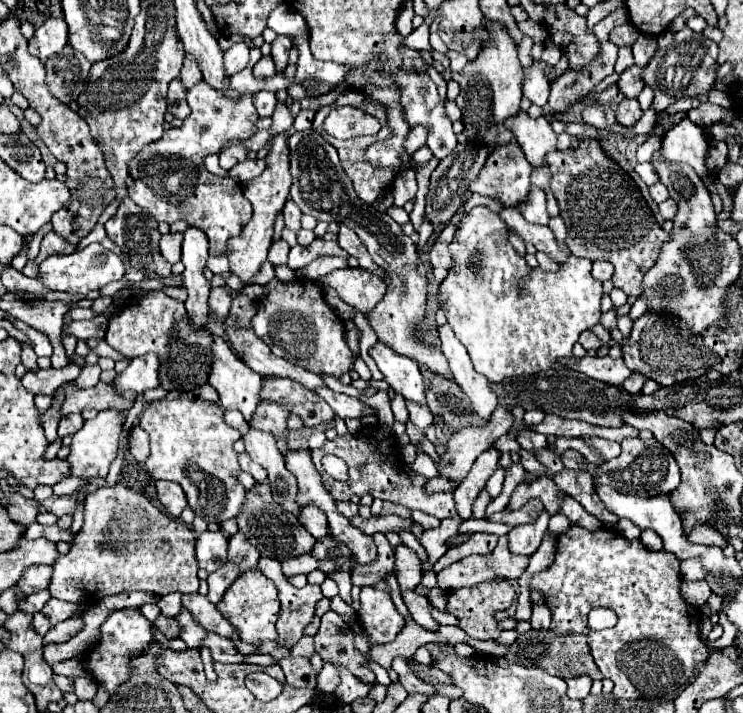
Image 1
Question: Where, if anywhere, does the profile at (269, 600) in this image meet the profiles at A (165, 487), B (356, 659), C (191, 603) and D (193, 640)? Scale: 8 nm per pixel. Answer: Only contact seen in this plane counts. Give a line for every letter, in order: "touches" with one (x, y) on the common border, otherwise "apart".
A: apart
B: apart
C: touches (228, 621)
D: apart

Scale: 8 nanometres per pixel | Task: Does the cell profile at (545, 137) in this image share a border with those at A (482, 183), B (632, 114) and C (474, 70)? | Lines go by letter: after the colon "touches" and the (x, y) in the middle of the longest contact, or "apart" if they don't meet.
A: touches (523, 152)
B: apart
C: touches (508, 126)

